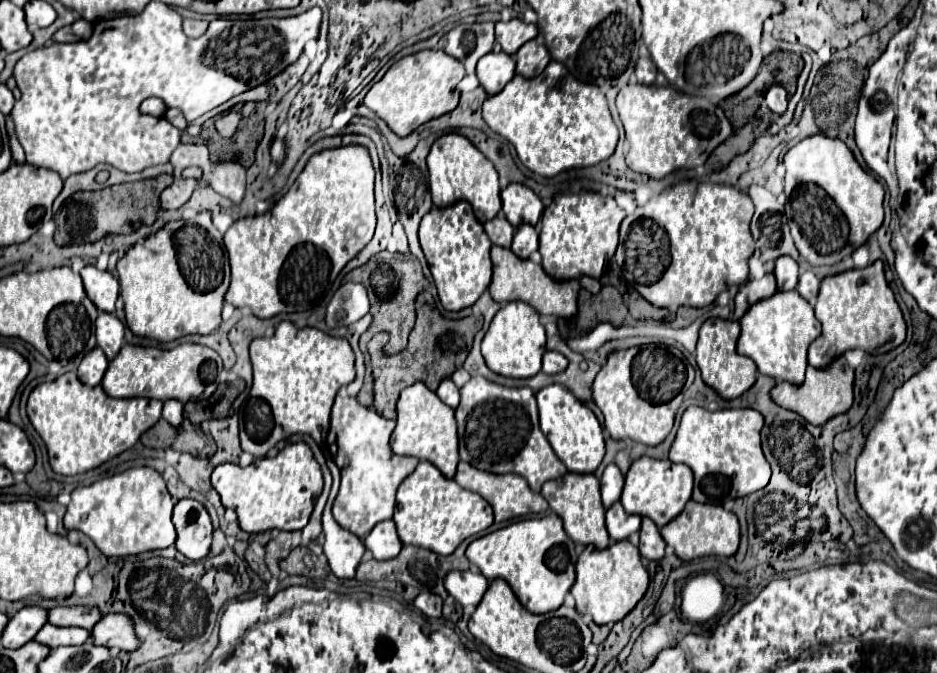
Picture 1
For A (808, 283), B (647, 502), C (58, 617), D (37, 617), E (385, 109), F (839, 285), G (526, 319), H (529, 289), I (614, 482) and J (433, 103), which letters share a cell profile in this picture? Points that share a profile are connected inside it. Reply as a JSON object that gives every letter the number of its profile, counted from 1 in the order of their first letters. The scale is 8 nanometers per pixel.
{"A":1,"B":2,"C":3,"D":4,"E":5,"F":6,"G":7,"H":8,"I":9,"J":5}

